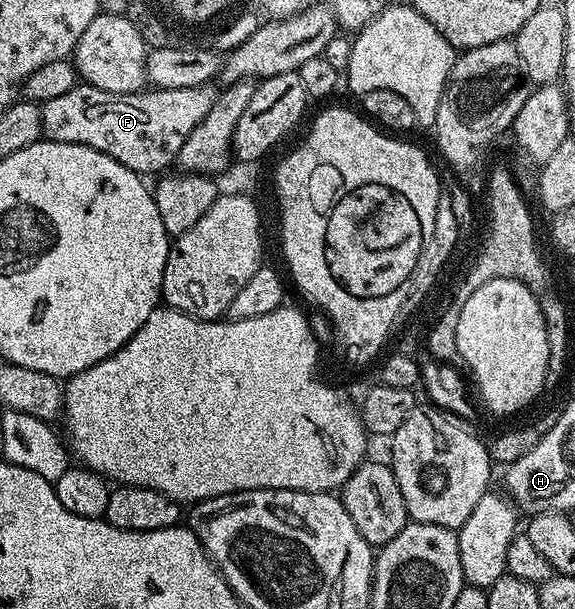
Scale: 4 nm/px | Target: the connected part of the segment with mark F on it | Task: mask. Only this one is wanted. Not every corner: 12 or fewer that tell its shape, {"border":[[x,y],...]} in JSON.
{"border":[[208,83],[42,102],[43,137],[135,173],[176,164]]}

